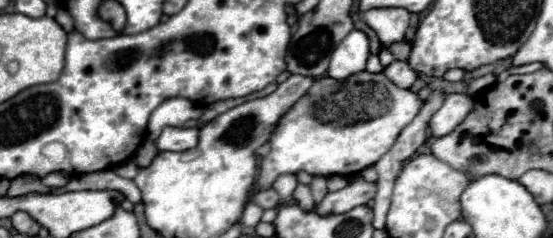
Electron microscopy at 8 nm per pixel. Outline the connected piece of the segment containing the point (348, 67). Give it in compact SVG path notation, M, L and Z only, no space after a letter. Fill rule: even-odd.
M352 30L342 44L332 52L328 76L334 80L346 80L366 68L366 58L370 56L368 38L360 30Z

